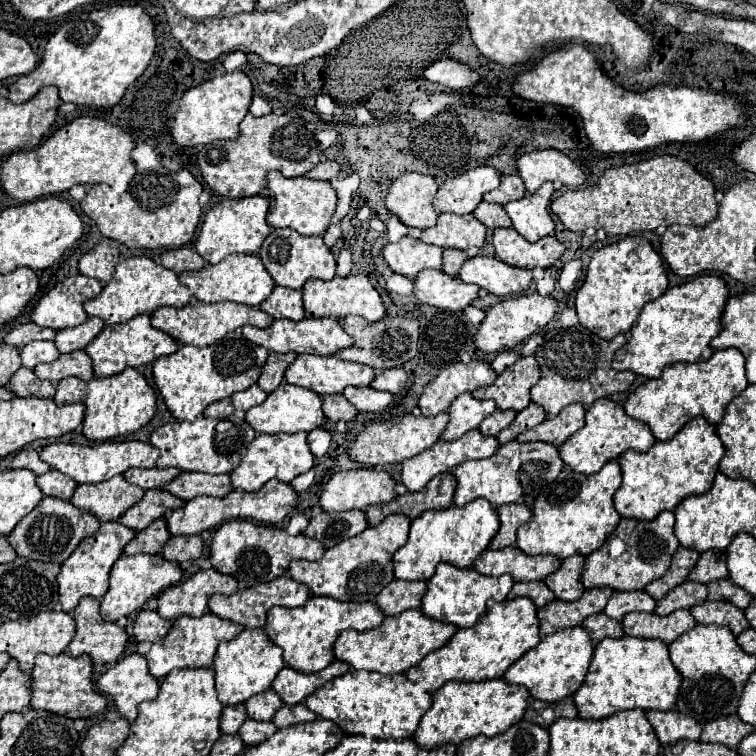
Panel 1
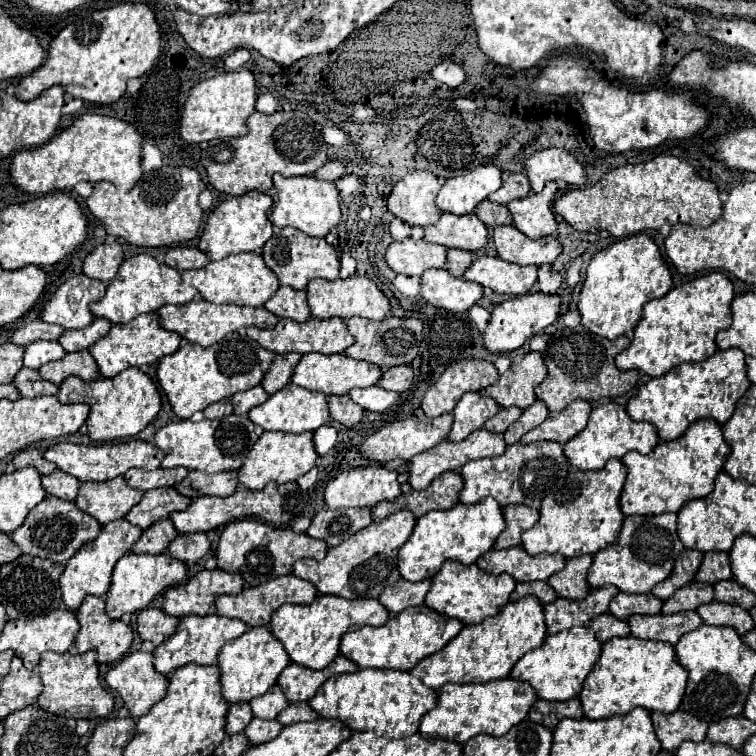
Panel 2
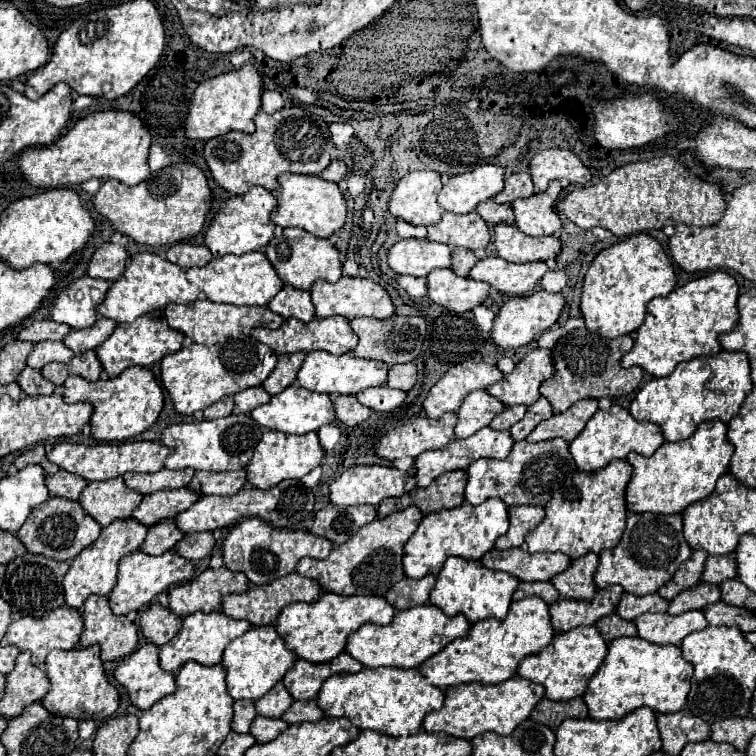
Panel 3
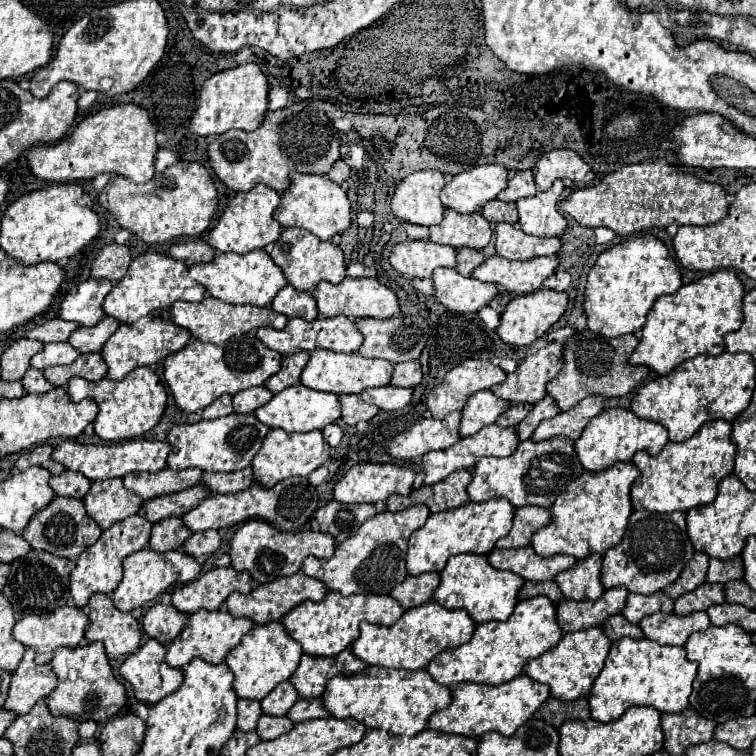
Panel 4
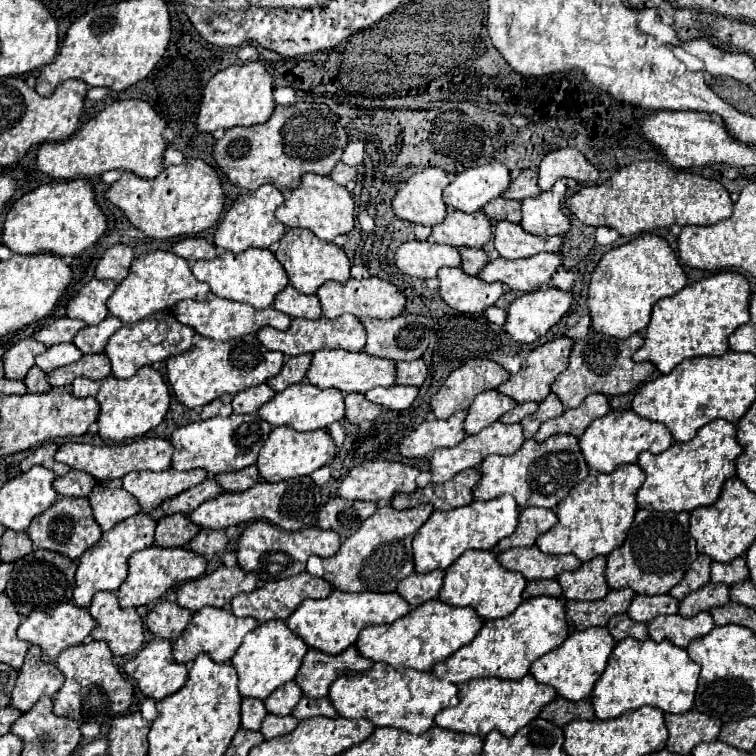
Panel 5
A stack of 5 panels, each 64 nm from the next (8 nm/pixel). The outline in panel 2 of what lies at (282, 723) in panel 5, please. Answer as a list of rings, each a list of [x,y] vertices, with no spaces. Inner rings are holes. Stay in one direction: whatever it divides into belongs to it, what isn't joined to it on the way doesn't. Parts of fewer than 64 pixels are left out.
[[[252,718],[252,722],[246,726],[244,734],[248,736],[250,744],[262,744],[262,742],[270,742],[272,738],[276,738],[282,728],[284,728],[284,726],[282,726],[278,720]]]

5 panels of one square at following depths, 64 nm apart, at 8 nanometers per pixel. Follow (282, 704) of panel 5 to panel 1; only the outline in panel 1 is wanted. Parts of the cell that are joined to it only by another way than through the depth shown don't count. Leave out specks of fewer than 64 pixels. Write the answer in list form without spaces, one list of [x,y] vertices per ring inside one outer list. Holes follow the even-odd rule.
[[[266,690],[262,694],[256,694],[252,696],[248,702],[246,702],[246,710],[248,710],[248,716],[252,720],[272,720],[272,716],[276,714],[276,710],[282,708],[282,700],[280,700],[280,694],[278,692],[272,692]]]

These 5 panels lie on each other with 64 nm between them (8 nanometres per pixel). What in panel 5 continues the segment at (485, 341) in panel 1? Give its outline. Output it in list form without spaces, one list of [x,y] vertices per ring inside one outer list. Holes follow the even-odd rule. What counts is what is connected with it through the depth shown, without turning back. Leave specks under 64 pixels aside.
[[[554,286],[522,294],[510,304],[504,328],[516,342],[536,342],[570,310],[572,300],[572,292]]]

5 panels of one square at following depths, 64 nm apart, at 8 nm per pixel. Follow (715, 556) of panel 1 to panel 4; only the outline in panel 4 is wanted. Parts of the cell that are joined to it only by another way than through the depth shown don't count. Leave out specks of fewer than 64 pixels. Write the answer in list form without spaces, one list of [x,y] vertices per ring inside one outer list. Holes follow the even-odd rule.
[[[730,558],[730,560],[710,560],[710,568],[708,568],[708,582],[720,582],[726,584],[728,580],[738,580],[744,578],[744,564],[742,558]]]

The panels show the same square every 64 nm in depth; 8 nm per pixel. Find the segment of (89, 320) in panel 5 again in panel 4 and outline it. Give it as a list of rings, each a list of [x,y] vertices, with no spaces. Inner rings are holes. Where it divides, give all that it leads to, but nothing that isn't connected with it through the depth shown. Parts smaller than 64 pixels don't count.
[[[90,278],[82,282],[64,296],[60,304],[60,318],[78,322],[80,326],[96,326],[106,316],[102,304],[110,290],[112,290],[110,280]]]

